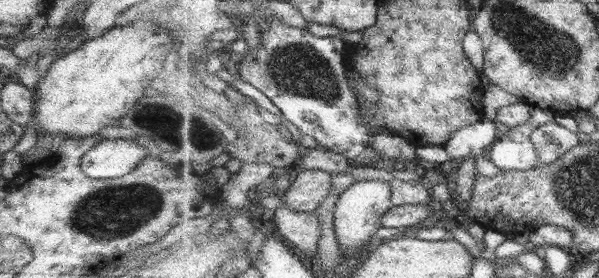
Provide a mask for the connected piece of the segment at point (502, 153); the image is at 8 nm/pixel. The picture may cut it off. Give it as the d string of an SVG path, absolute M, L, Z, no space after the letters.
M536 107L527 125L511 129L509 135L500 134L487 156L503 171L531 170L540 164L540 156L531 135L539 126L555 121L555 113Z

